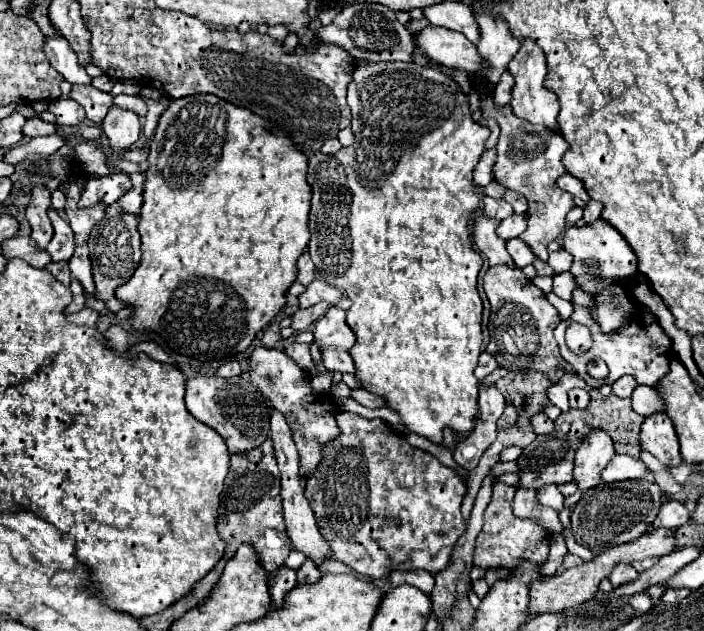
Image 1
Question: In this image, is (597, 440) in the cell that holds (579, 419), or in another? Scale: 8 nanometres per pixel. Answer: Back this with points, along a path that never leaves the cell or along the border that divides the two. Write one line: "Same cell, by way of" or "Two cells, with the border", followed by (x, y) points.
Two cells, with the border (573, 480), (573, 468), (577, 446), (580, 446), (581, 442), (593, 430), (601, 429), (608, 433), (608, 435), (612, 438), (614, 449), (617, 454)

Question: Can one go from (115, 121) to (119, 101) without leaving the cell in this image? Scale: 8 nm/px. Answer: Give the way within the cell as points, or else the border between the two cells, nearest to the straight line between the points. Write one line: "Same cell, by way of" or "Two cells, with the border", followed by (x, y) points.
Two cells, with the border (112, 106), (118, 107), (118, 109), (132, 111), (132, 113), (136, 113), (136, 115), (138, 115), (138, 117), (142, 119)

